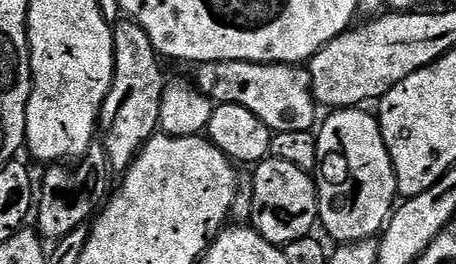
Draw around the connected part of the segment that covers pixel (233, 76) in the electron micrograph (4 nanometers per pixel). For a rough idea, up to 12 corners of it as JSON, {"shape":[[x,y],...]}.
{"shape":[[201,63],[193,82],[268,129],[310,131],[317,104],[294,66]]}

